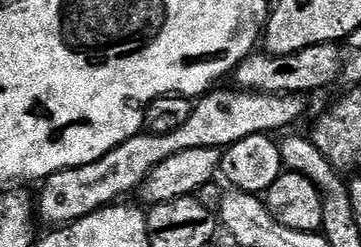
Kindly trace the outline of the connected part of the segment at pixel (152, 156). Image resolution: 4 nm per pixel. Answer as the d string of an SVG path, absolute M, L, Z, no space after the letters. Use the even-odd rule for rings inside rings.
M211 90L201 97L194 104L192 114L188 118L188 122L184 122L184 126L180 126L171 132L148 132L141 131L138 135L128 138L124 142L120 142L120 146L116 146L108 154L104 154L104 158L100 158L96 162L88 162L84 166L76 166L75 168L65 168L56 174L46 177L41 185L42 193L36 196L36 216L39 221L42 220L46 224L54 224L50 226L69 226L75 220L84 218L88 214L98 212L101 208L113 205L115 202L123 199L125 192L130 192L141 187L143 181L146 180L148 174L156 166L160 166L160 162L164 162L164 158L172 158L172 154L180 154L180 150L194 150L196 147L219 148L224 150L229 144L240 142L240 138L248 138L252 134L277 133L277 128L281 130L289 129L289 124L294 124L302 116L302 100L303 97L298 94L275 94L272 92L248 92L245 90L233 90L234 92L218 92L219 90Z

